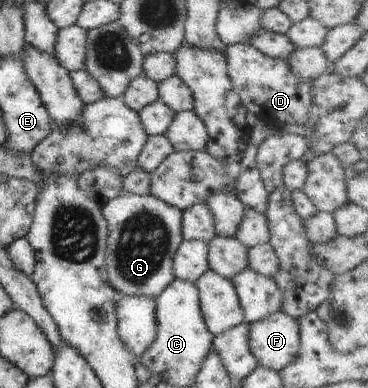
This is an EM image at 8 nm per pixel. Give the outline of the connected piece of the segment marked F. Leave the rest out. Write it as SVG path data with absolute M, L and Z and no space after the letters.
M278 311L247 325L249 347L258 366L279 372L296 358L301 345L297 319Z

